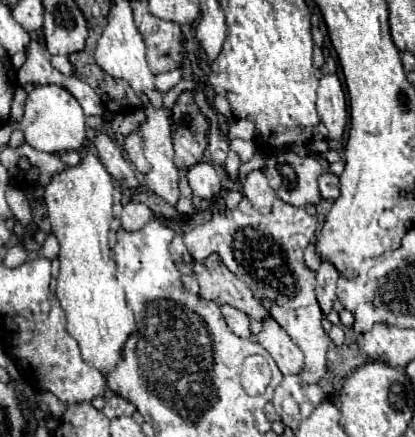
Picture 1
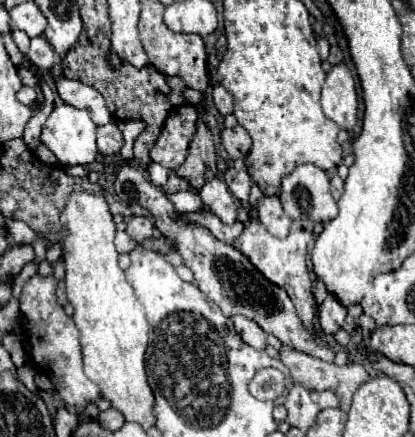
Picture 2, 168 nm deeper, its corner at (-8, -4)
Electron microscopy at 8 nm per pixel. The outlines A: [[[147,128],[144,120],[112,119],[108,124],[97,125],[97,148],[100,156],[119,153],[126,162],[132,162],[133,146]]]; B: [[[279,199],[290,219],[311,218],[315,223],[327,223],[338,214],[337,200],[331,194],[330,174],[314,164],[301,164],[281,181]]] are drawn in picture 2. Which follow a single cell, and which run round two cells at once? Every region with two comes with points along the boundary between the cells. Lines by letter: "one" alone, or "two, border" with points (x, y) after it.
A: two, border (117, 121), (116, 124), (123, 139), (119, 152)
B: one

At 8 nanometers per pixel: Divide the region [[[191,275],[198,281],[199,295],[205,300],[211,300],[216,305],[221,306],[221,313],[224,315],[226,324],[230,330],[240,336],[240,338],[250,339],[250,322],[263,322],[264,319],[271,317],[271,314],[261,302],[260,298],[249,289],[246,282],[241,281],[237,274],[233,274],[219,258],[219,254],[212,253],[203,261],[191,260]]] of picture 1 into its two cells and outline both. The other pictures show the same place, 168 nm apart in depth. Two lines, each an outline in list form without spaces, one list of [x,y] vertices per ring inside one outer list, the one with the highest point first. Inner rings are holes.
[[[212,253],[203,261],[192,259],[190,265],[191,275],[198,281],[201,298],[218,306],[233,306],[253,321],[262,323],[271,317],[266,305],[254,295],[246,282],[223,264],[219,254]]]
[[[221,306],[221,313],[224,315],[226,324],[230,327],[230,330],[240,336],[240,338],[250,339],[250,322],[247,314],[240,312],[237,308],[233,306]]]

